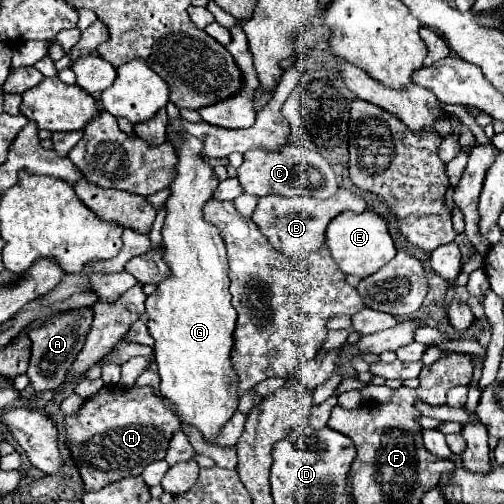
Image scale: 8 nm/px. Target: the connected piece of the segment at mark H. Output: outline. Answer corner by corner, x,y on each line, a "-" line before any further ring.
104,386
98,394
88,398
76,416
66,418
68,446
78,464
84,488
100,490
110,482
140,474
146,464
162,460
170,438
180,430
180,420
154,394
152,386
118,388

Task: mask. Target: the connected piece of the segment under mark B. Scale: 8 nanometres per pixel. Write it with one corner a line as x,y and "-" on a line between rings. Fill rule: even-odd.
338,188
338,192
326,200
316,200
316,198
308,198
308,196
296,196
296,198
264,196
258,200
258,206
254,210
254,222
268,236
272,246
276,246
286,256
302,260
324,244
324,232
326,232
328,222
344,210
364,212
366,200
360,198
358,194
350,192
348,188

